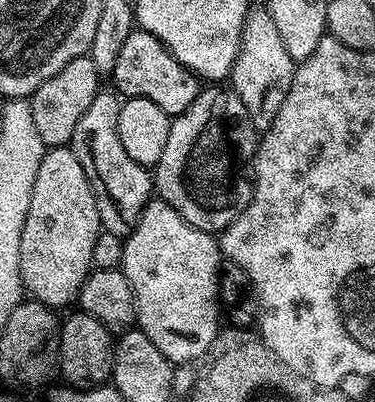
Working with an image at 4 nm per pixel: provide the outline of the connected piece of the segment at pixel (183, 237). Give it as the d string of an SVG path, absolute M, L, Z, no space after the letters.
M151 200L142 211L134 231L125 235L120 269L134 293L137 325L148 336L148 340L156 344L156 348L165 358L169 358L171 363L181 364L200 358L203 352L210 349L212 340L220 329L220 246L213 233L198 230L185 222L167 202Z

